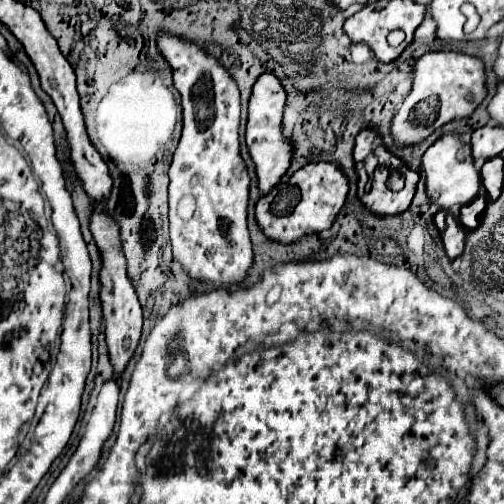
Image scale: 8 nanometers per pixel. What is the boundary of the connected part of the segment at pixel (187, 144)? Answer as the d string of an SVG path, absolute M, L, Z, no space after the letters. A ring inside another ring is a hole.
M161 32L159 38L157 38L157 48L161 50L161 54L167 58L167 62L171 64L173 68L173 80L175 80L175 88L179 90L181 94L181 100L183 100L183 136L179 140L179 146L175 150L175 156L173 156L173 164L169 168L169 178L171 178L171 184L169 184L169 238L171 238L171 248L173 248L173 256L175 260L181 262L183 270L189 274L189 278L193 280L203 280L203 282L211 282L211 284L241 284L247 276L249 276L249 270L253 266L253 250L251 250L251 240L249 240L249 232L247 232L247 200L249 200L249 174L247 174L247 168L241 160L241 154L239 154L239 90L237 90L237 84L235 80L215 62L215 58L207 56L199 46L179 38L179 36L173 36L173 34L165 34Z

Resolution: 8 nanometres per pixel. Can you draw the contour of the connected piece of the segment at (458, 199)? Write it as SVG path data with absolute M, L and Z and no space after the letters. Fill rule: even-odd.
M445 134L433 146L429 146L427 152L421 158L421 170L427 176L427 180L425 180L427 198L439 210L457 212L467 202L473 202L477 192L479 192L479 188L481 188L481 176L475 170L471 150L469 150L467 144L461 144L457 134Z

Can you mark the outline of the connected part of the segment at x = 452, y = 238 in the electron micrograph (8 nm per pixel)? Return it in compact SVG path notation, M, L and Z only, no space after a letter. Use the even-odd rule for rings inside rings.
M441 212L441 216L445 216L441 240L443 240L443 246L445 246L447 256L451 260L455 260L463 252L463 246L465 246L465 230L459 226L459 222L457 222L457 218L453 214Z

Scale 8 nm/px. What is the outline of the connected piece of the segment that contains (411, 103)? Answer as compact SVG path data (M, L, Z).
M429 52L413 64L411 76L413 76L411 92L391 120L391 136L395 146L399 148L421 144L437 128L457 118L471 116L487 94L483 62L467 54Z

